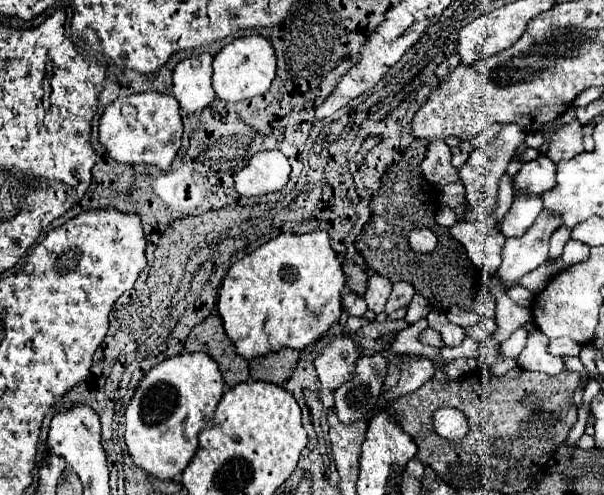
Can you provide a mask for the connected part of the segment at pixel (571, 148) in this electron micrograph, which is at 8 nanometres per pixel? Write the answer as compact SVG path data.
M553 121L549 125L543 125L539 131L541 133L553 131L549 149L547 149L547 157L555 163L559 163L561 159L571 159L583 151L583 133L577 121L573 121L571 125L557 125Z

